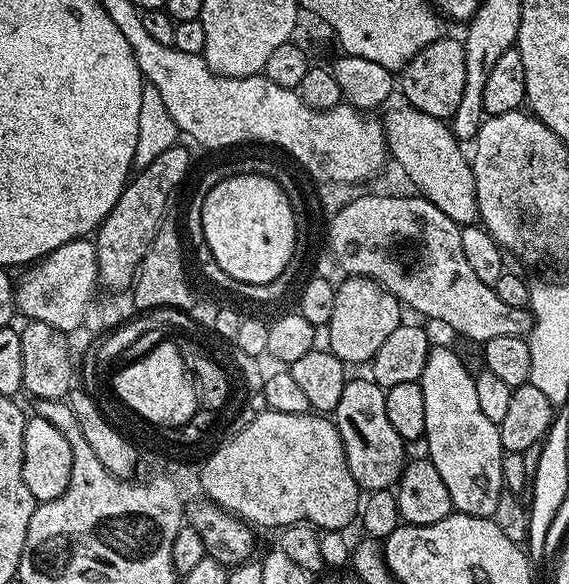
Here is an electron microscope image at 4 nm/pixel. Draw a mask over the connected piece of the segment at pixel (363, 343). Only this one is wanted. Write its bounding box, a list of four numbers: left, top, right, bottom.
[327,275,403,365]

